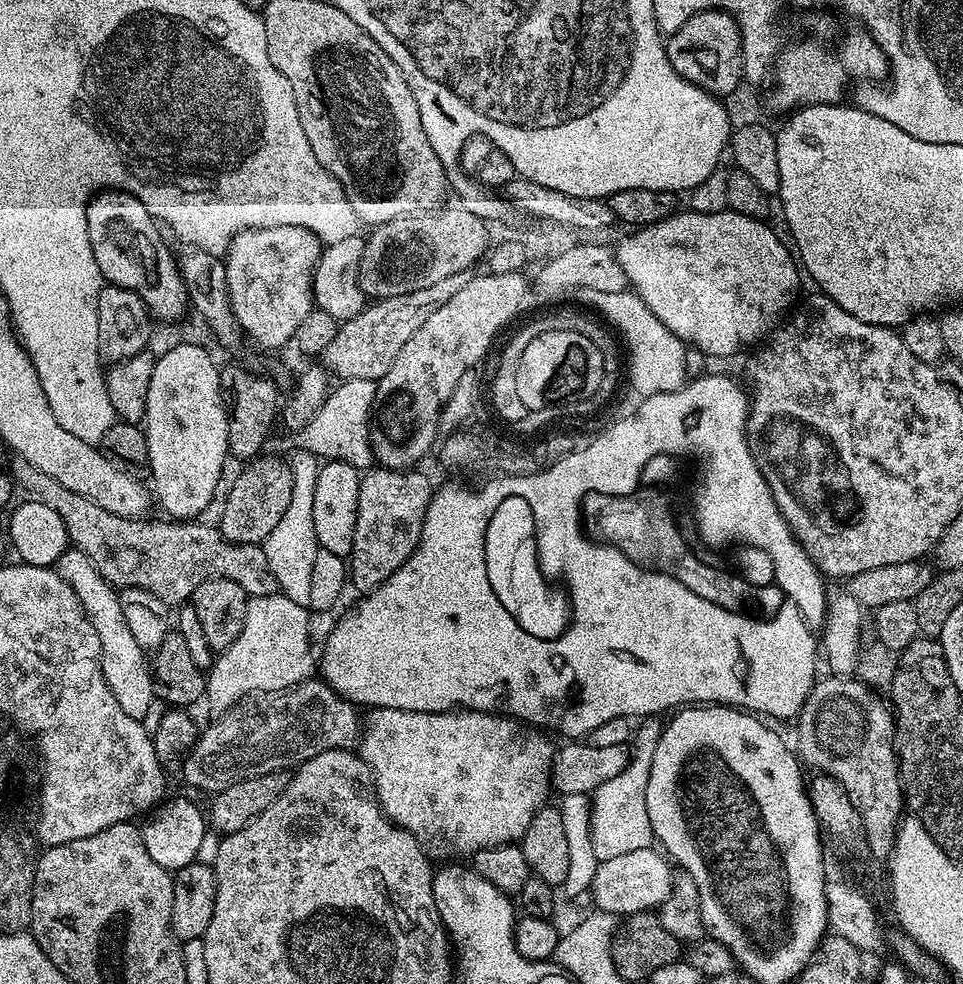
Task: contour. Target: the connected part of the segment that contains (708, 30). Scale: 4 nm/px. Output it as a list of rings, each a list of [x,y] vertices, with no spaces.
[[[720,8],[694,14],[677,32],[667,37],[670,66],[694,86],[717,98],[727,98],[744,80],[744,36],[740,24]]]

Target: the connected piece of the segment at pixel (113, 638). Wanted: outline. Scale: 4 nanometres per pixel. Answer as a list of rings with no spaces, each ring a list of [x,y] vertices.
[[[69,547],[62,558],[54,565],[60,577],[74,590],[80,599],[84,612],[94,626],[94,634],[98,634],[100,643],[100,665],[106,678],[106,686],[110,686],[110,694],[118,698],[118,706],[130,714],[130,718],[143,721],[152,701],[157,699],[158,692],[154,687],[154,672],[146,661],[146,653],[134,642],[134,634],[130,634],[130,626],[126,626],[126,614],[122,614],[122,602],[117,589],[98,574],[98,570],[77,548]]]

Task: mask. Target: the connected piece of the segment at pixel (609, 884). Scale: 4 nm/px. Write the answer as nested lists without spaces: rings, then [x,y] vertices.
[[[651,846],[631,851],[630,854],[621,854],[618,858],[610,858],[609,861],[599,861],[590,889],[592,904],[617,918],[627,918],[639,912],[659,909],[672,889],[674,868],[659,851],[656,853],[655,850],[656,848]]]

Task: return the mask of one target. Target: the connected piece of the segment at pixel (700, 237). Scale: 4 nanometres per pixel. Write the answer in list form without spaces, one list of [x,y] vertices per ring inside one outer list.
[[[677,210],[662,222],[629,231],[632,233],[622,237],[614,251],[622,270],[626,270],[631,291],[650,306],[654,318],[658,318],[666,330],[708,356],[732,356],[747,344],[763,341],[797,299],[796,287],[801,276],[797,261],[789,245],[784,245],[768,226],[765,221],[746,218],[731,210],[718,214]]]

